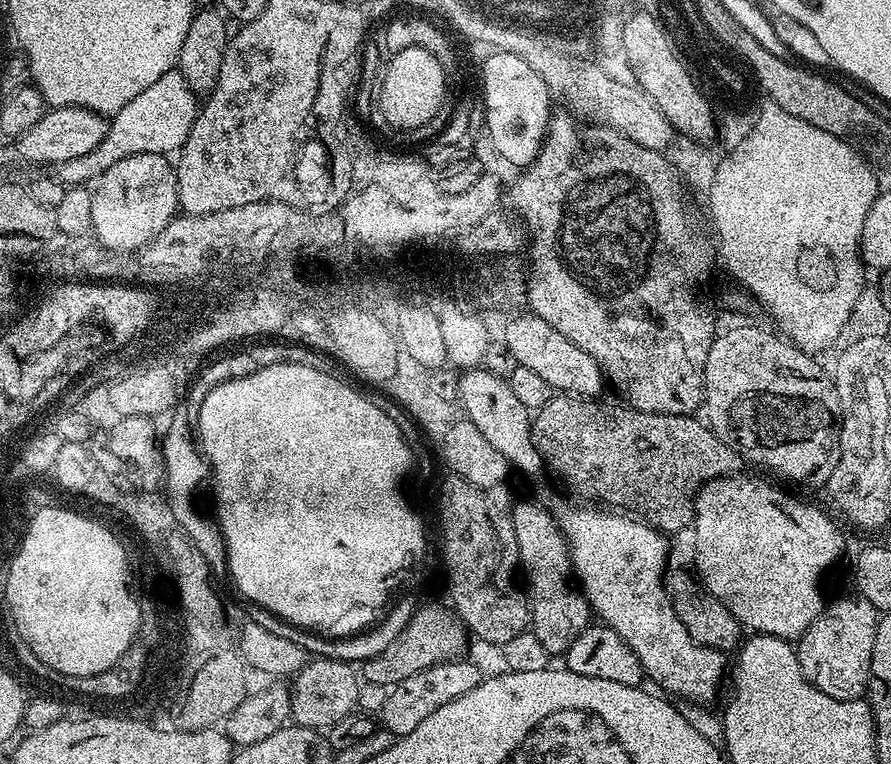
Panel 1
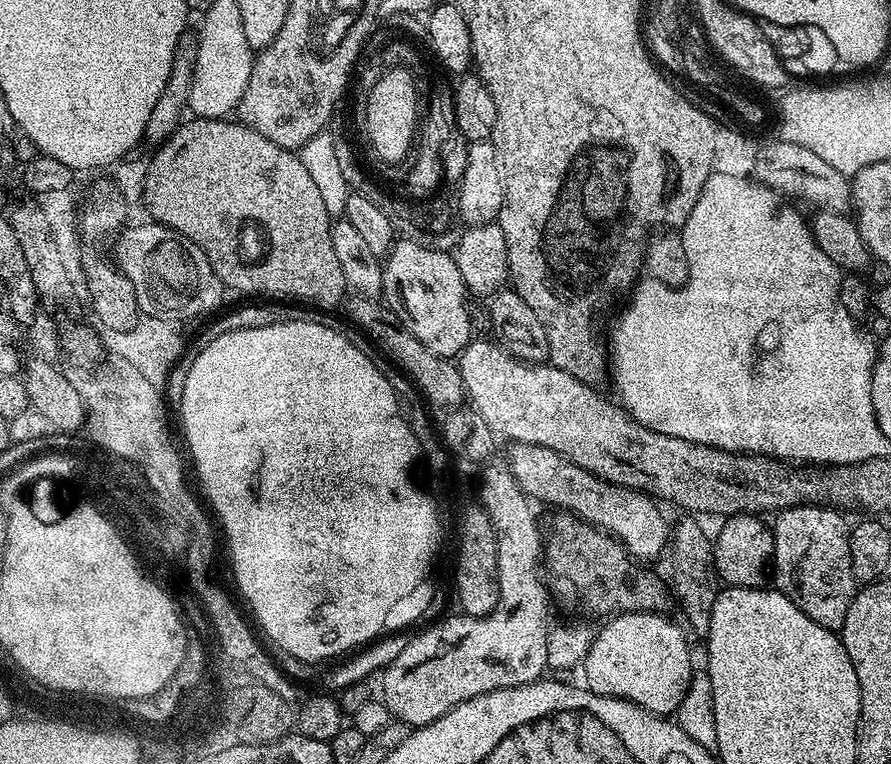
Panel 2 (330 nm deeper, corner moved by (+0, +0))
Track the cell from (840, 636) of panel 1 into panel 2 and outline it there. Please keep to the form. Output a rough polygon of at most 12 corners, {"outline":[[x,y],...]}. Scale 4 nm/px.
{"outline":[[783,509],[775,587],[839,630],[858,591],[845,513]]}

